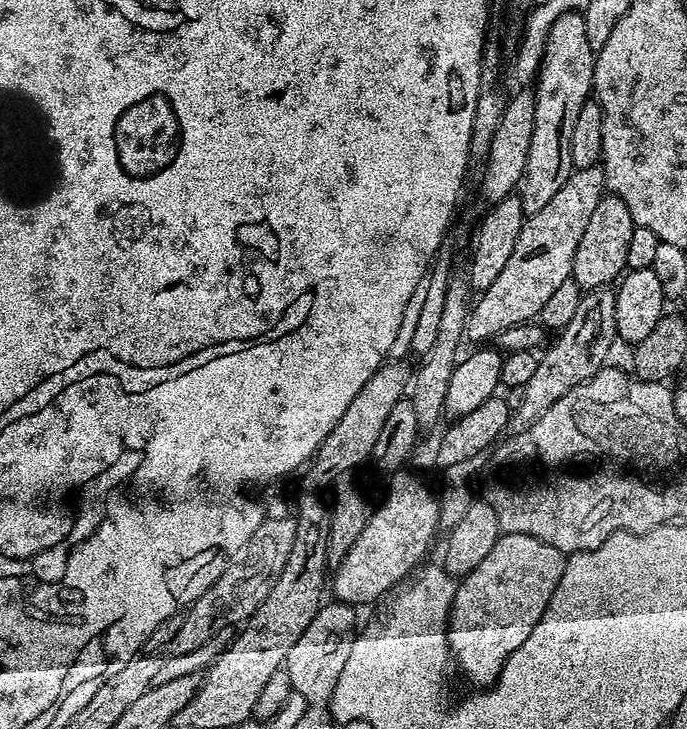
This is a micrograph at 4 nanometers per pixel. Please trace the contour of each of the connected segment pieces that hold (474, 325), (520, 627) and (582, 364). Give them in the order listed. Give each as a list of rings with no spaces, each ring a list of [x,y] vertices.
[[[603,167],[577,168],[572,171],[562,190],[558,190],[558,194],[554,194],[554,198],[550,198],[550,202],[546,202],[538,214],[525,219],[522,234],[518,234],[518,242],[506,261],[506,267],[485,292],[475,297],[469,307],[464,327],[465,337],[469,341],[491,341],[502,330],[510,330],[510,326],[527,324],[539,317],[542,305],[554,295],[554,290],[570,279],[574,250],[578,250],[578,241],[605,194]]]
[[[501,534],[490,554],[474,570],[470,570],[456,585],[456,593],[452,599],[452,609],[448,612],[448,650],[451,659],[464,671],[464,676],[476,686],[491,686],[496,683],[506,658],[530,638],[530,630],[538,626],[538,618],[550,606],[550,598],[554,598],[554,590],[558,590],[558,582],[562,582],[562,574],[566,563],[565,553],[554,546],[534,538],[530,534]]]
[[[611,287],[599,288],[593,292],[585,292],[578,302],[578,311],[574,318],[559,333],[560,336],[552,345],[547,345],[548,353],[541,355],[537,362],[537,369],[530,382],[526,382],[525,397],[522,406],[511,413],[510,424],[513,429],[528,428],[562,394],[566,394],[574,386],[594,378],[601,368],[609,363],[608,348],[616,335],[616,293]]]

